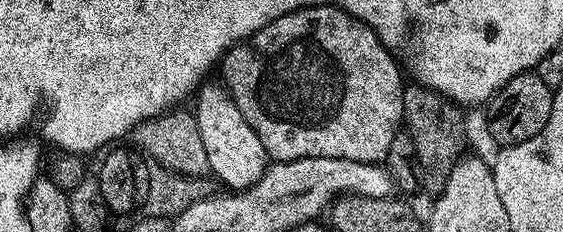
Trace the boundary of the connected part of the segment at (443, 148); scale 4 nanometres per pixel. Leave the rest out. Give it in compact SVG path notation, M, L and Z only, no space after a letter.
M410 83L402 90L402 120L404 131L414 144L413 160L421 173L420 185L433 195L441 194L451 171L468 145L463 110L452 101L439 96L433 89Z

